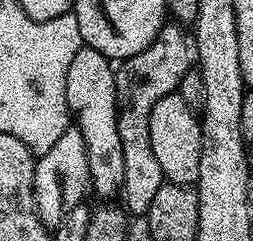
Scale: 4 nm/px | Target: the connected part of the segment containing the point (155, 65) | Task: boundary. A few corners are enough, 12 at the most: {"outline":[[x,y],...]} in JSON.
{"outline":[[167,22],[114,72],[120,203],[144,217],[164,182],[148,117],[192,70],[192,39]]}

